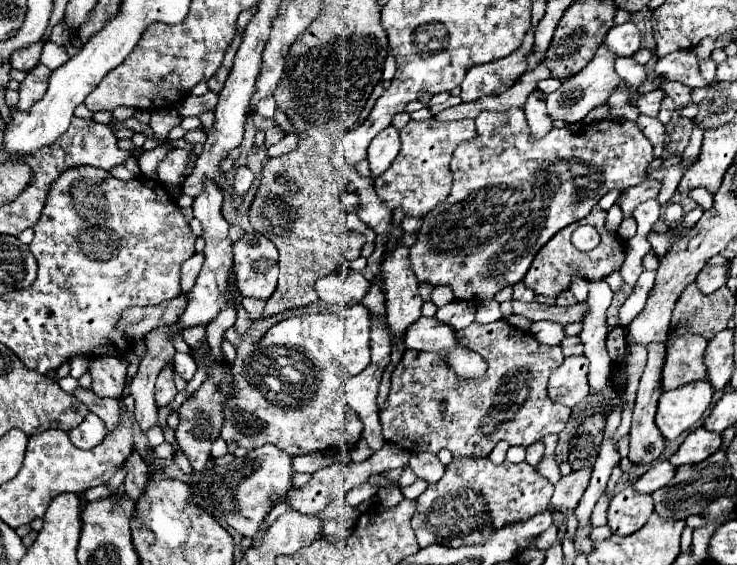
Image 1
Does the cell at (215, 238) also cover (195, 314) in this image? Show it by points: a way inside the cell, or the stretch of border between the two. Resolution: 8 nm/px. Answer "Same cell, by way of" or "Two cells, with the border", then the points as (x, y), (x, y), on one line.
Same cell, by way of (207, 264), (209, 279), (212, 298)

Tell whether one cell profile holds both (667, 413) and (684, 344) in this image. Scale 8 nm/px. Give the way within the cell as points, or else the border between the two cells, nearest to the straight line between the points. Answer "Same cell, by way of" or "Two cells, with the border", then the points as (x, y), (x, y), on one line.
Two cells, with the border (663, 391), (675, 390), (681, 388), (682, 386), (690, 385), (692, 382), (707, 379)

